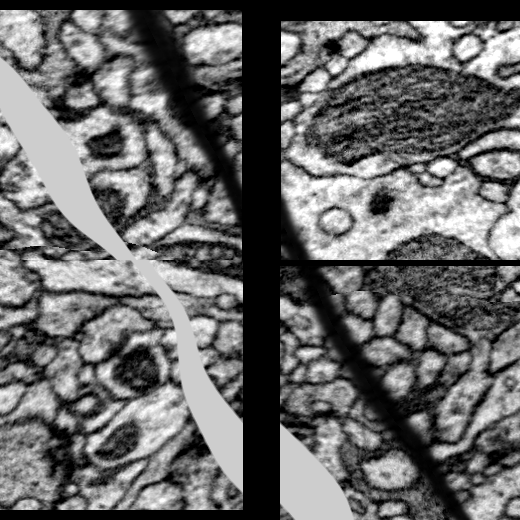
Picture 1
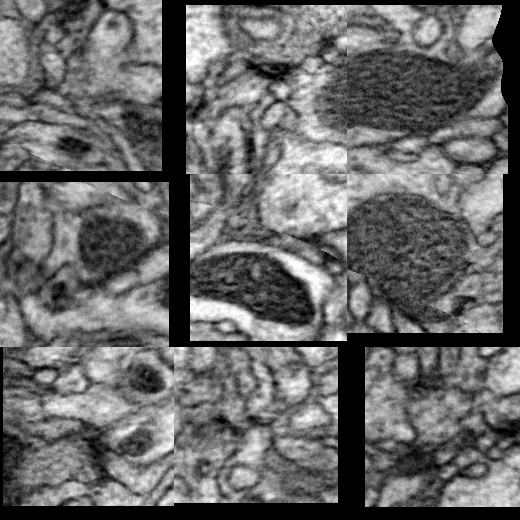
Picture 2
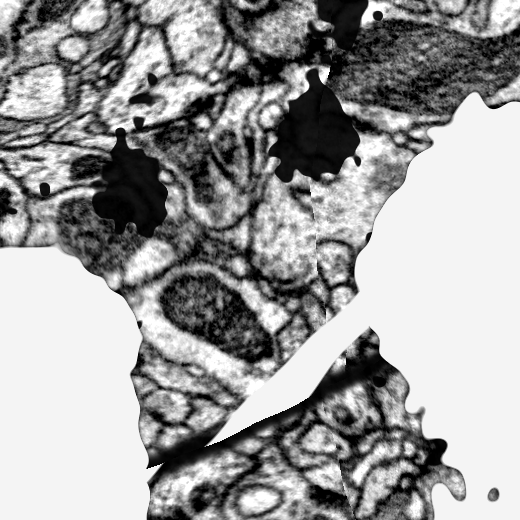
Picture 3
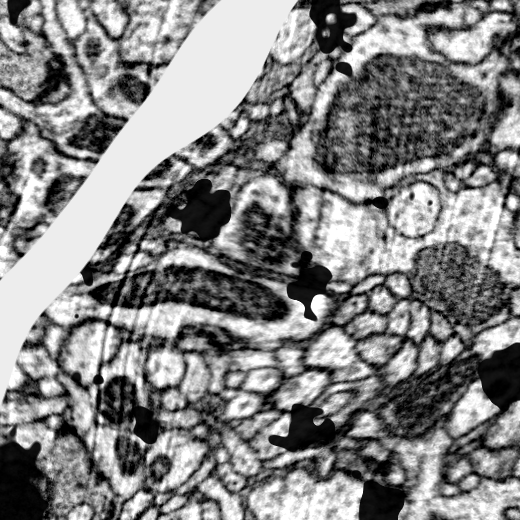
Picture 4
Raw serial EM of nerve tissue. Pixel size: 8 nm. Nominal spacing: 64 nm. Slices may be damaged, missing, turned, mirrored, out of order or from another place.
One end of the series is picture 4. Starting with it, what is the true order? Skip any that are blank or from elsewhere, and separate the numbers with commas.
4, 1, 2, 3

